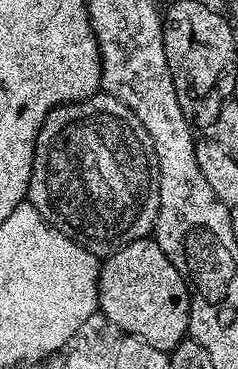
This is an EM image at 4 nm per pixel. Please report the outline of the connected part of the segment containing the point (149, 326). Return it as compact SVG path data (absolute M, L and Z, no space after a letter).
M136 239L130 245L125 245L116 248L115 252L107 256L106 262L108 264L101 266L98 271L98 311L99 314L106 316L110 321L114 321L114 325L118 325L121 332L125 336L135 337L138 339L144 339L150 345L154 345L154 349L163 351L165 353L171 353L188 335L188 318L190 317L190 300L188 297L187 286L182 285L182 280L177 271L172 270L172 263L164 254L162 249L155 245L150 245L148 239Z

